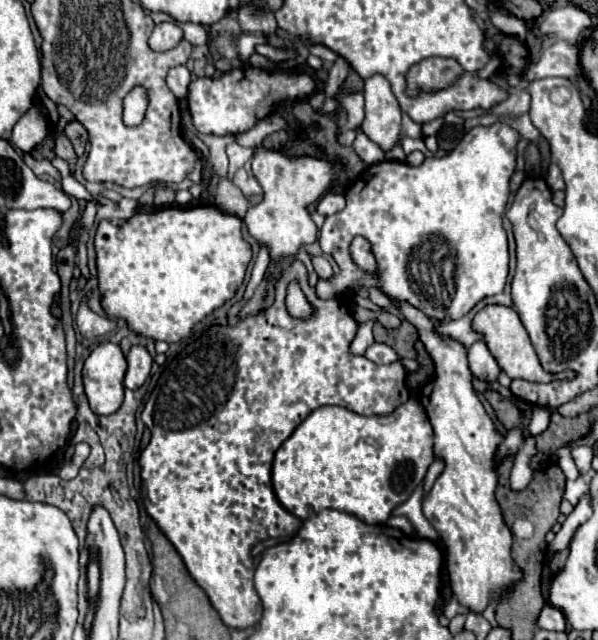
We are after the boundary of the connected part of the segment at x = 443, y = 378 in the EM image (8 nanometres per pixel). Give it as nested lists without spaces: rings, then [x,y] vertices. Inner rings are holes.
[[[396,300],[394,304],[398,304],[404,318],[418,328],[420,340],[434,362],[434,378],[422,388],[420,402],[434,428],[434,456],[444,460],[444,470],[424,498],[422,512],[446,546],[446,568],[454,594],[462,606],[482,612],[492,596],[500,596],[502,590],[522,576],[512,564],[512,532],[496,502],[496,454],[504,436],[496,430],[492,418],[472,390],[466,348],[456,340],[438,336],[428,316],[418,308]]]

